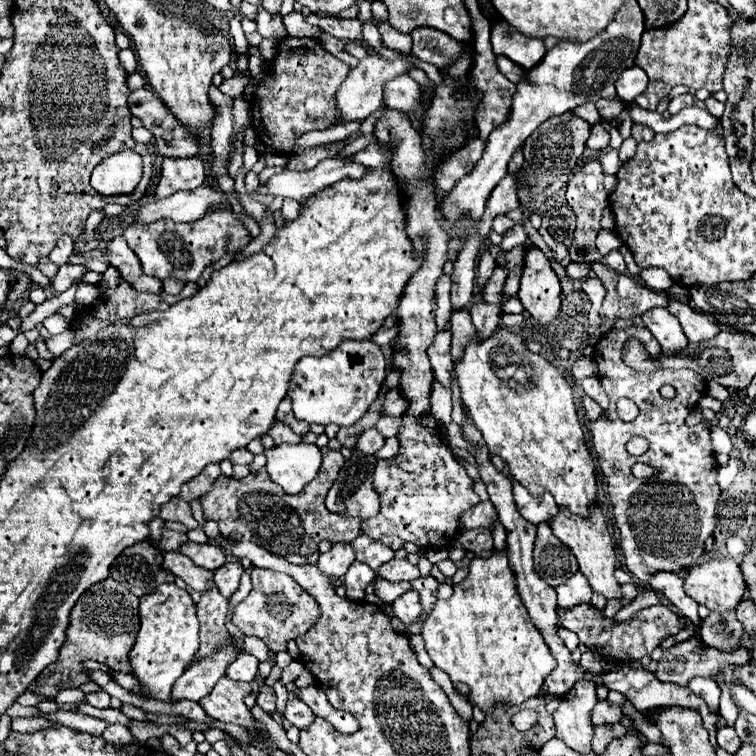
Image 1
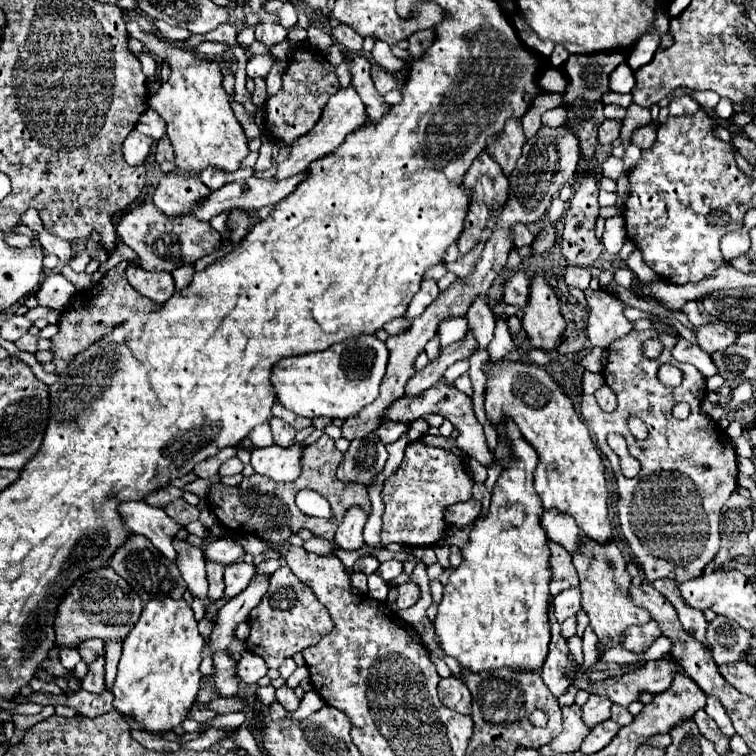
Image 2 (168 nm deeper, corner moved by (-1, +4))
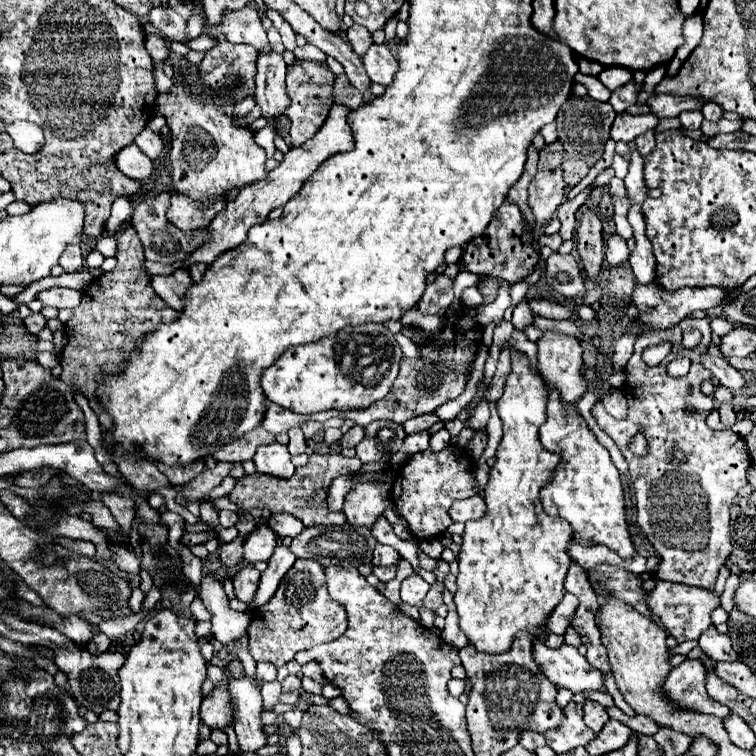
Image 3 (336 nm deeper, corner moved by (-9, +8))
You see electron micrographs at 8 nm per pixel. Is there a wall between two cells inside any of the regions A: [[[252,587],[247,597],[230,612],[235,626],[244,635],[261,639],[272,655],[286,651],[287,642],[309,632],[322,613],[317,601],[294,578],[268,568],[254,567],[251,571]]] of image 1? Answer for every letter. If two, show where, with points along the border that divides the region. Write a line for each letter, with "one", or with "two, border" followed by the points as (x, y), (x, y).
A: one

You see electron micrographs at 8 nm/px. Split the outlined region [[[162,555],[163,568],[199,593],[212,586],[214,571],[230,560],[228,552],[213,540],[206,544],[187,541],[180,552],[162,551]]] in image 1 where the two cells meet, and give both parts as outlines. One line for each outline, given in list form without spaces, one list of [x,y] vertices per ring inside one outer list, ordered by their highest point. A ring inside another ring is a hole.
[[[213,540],[206,544],[195,544],[192,541],[187,541],[182,544],[180,551],[188,556],[194,564],[199,565],[199,568],[206,568],[211,571],[218,570],[230,560],[228,552]]]
[[[162,551],[163,568],[173,576],[181,578],[185,584],[197,592],[203,592],[214,583],[214,571],[199,568],[192,560],[176,551]]]

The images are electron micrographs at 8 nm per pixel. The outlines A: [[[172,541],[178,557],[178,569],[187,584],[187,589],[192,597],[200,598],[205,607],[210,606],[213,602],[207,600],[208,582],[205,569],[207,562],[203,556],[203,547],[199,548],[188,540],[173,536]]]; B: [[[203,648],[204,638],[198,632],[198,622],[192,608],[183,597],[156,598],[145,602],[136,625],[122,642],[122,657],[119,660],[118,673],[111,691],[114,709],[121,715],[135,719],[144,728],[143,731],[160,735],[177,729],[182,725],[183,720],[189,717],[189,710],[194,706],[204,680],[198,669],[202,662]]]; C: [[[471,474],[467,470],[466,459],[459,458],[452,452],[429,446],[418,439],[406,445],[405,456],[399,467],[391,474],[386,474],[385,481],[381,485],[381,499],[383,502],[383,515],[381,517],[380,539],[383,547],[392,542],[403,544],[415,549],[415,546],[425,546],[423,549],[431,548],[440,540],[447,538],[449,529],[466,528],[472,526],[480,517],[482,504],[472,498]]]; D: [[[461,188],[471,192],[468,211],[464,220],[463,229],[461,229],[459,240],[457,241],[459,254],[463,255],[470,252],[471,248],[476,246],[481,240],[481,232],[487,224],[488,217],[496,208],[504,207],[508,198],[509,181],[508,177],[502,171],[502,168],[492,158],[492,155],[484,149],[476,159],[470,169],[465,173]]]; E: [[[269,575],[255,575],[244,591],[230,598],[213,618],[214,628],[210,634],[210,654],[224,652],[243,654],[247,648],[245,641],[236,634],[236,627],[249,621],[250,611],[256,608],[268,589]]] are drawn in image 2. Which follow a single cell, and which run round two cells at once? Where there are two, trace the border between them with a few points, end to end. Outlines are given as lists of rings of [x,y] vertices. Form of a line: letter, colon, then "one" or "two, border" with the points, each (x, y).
A: one
B: one
C: two, border (471, 498), (453, 503), (443, 513), (443, 518), (450, 527)
D: one
E: one

